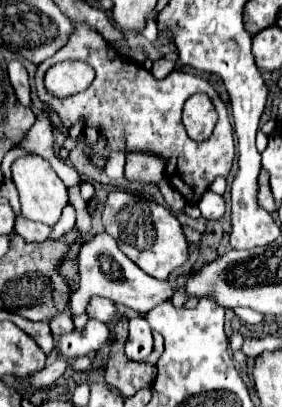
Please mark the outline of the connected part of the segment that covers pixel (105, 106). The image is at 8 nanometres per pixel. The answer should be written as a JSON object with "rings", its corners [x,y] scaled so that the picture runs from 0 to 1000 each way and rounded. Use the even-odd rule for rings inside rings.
{"rings":[[[266,59],[266,84],[245,103],[174,147],[160,147],[124,182],[124,206],[138,241],[195,275],[209,275],[230,310],[259,310],[273,295],[301,290],[294,329],[309,339],[309,373],[323,373],[337,403],[372,408],[394,373],[550,373],[585,388],[585,432],[599,452],[642,472],[656,491],[706,491],[741,452],[770,432],[805,432],[819,418],[833,359],[826,359],[826,314],[805,285],[805,265],[770,226],[727,192],[691,182],[656,182],[649,172],[613,172],[585,197],[550,197],[535,177],[507,162],[429,138],[387,103],[316,69],[309,59]],[[216,147],[294,147],[337,167],[337,197],[323,211],[280,231],[202,241],[160,221],[160,162],[188,162]],[[677,231],[748,231],[755,260],[777,280],[777,300],[727,349],[691,349],[663,334],[656,310],[642,305],[642,270],[656,246]]]}

